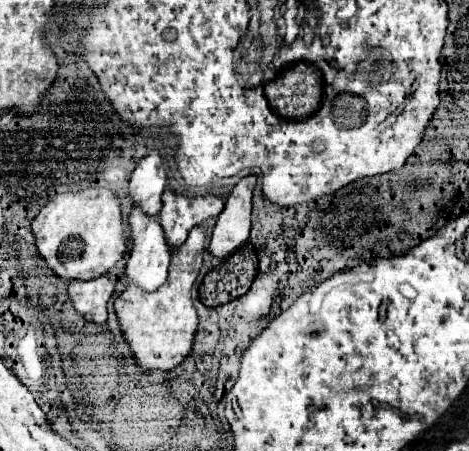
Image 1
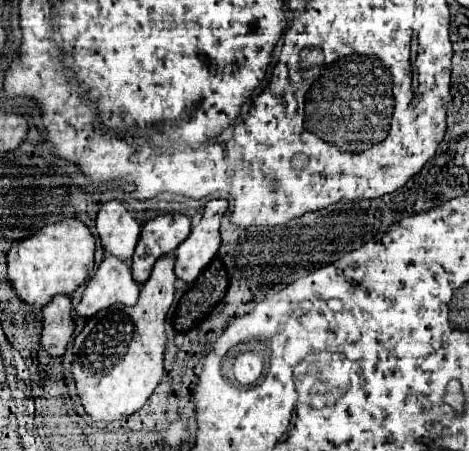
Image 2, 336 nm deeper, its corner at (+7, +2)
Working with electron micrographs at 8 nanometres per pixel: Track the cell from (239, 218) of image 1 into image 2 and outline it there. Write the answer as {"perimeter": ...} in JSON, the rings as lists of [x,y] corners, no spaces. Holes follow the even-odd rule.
{"perimeter":[[[210,200],[202,212],[202,220],[192,226],[190,236],[174,250],[174,274],[182,282],[192,282],[208,266],[220,248],[220,220],[228,208],[226,200]]]}

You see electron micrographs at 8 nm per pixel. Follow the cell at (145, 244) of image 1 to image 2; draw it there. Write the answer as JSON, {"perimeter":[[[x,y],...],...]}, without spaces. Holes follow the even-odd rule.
{"perimeter":[[[106,256],[98,266],[94,278],[88,280],[84,296],[76,306],[80,318],[92,318],[98,310],[112,304],[136,304],[140,284],[134,282],[130,262],[122,262],[114,256]]]}

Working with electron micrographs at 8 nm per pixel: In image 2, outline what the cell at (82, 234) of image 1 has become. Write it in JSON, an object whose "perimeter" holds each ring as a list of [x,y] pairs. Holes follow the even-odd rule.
{"perimeter":[[[78,218],[40,228],[34,236],[16,240],[8,252],[8,280],[16,296],[32,306],[46,306],[56,294],[72,294],[94,268],[94,236]]]}

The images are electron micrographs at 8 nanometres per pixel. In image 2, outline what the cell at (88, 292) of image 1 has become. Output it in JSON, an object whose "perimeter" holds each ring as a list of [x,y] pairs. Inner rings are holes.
{"perimeter":[[[56,296],[48,306],[42,308],[42,334],[40,346],[52,356],[62,356],[66,344],[74,334],[74,320],[70,316],[72,304],[68,296]]]}

